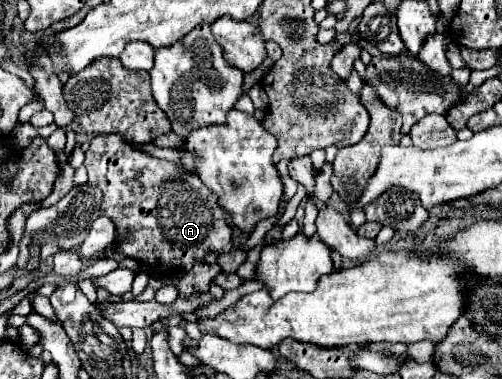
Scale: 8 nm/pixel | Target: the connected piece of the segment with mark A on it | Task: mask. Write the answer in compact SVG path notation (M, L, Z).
M97 134L89 142L85 154L85 168L89 172L89 186L97 186L103 192L101 212L113 220L117 228L117 240L129 234L125 242L115 242L115 248L137 260L151 276L169 276L175 272L187 272L191 264L203 262L211 252L223 254L233 248L233 226L227 220L225 208L219 204L217 194L209 190L197 174L185 172L179 164L147 156L131 148L119 134Z

